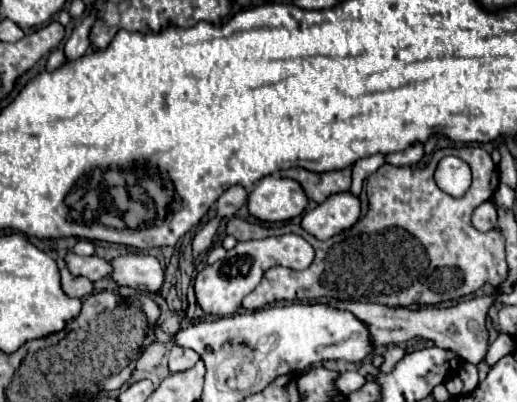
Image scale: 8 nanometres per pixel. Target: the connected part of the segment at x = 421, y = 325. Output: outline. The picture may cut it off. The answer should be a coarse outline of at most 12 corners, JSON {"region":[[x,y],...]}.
{"region":[[494,296],[414,310],[336,302],[370,326],[376,346],[432,340],[480,364]]}

